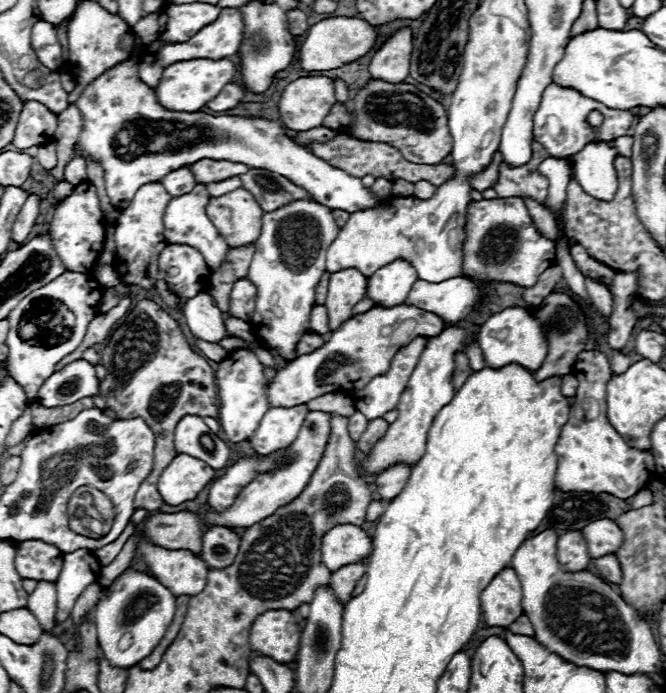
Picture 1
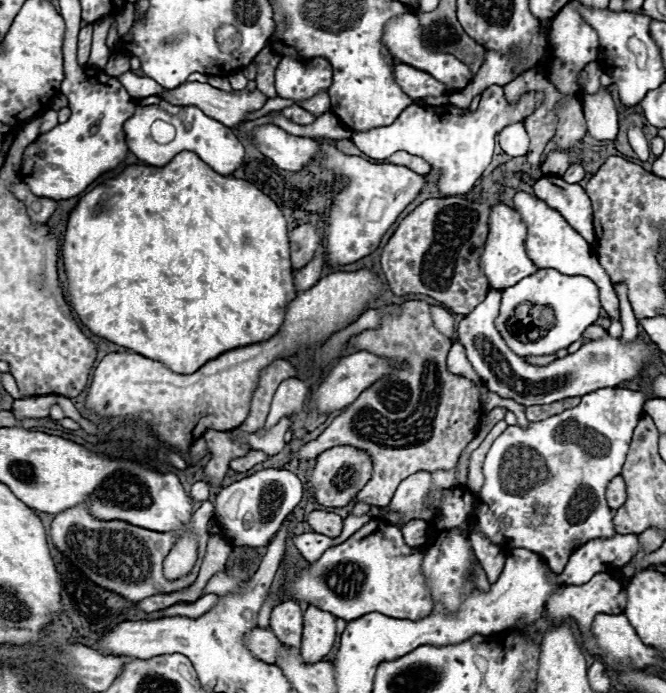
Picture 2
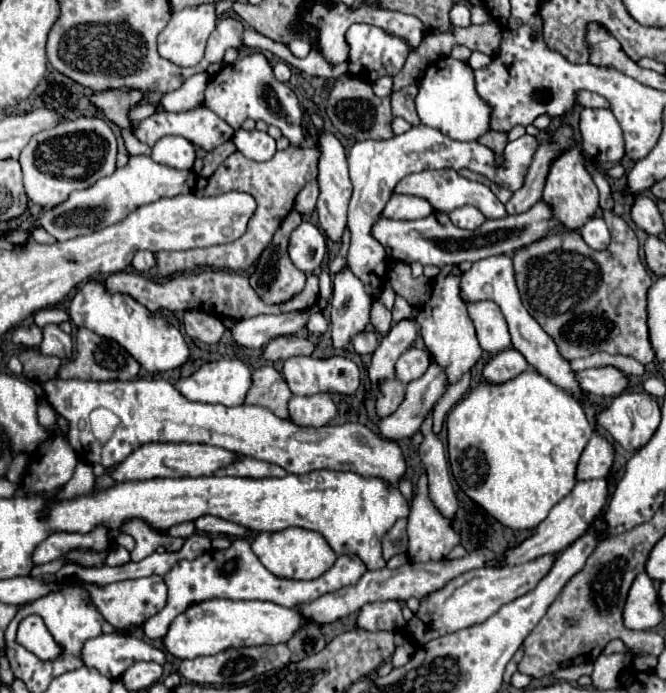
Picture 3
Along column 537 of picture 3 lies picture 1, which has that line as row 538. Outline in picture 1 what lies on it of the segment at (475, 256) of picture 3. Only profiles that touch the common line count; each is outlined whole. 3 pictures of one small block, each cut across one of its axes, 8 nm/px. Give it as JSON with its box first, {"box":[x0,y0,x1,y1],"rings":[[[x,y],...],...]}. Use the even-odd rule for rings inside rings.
{"box":[200,526,240,568],"rings":[[[214,526],[204,534],[200,558],[208,568],[226,568],[234,562],[240,550],[240,536],[232,528]]]}

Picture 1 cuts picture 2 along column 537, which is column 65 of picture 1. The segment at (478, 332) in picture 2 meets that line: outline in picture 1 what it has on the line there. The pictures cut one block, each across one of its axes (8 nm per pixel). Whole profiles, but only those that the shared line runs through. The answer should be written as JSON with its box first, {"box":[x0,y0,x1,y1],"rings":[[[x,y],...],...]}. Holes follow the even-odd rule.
{"box":[38,360,98,408],"rings":[[[74,360],[62,370],[54,372],[38,390],[38,404],[46,408],[66,406],[80,398],[98,394],[96,370],[88,360]]]}

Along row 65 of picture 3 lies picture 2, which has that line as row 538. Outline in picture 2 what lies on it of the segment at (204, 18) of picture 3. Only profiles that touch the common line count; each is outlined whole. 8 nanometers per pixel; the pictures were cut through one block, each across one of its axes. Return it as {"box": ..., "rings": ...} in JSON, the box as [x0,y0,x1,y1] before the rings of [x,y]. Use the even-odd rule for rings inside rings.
{"box":[163,536,198,580],"rings":[[[196,536],[178,537],[178,541],[164,560],[163,568],[166,580],[178,580],[186,576],[198,558]]]}

